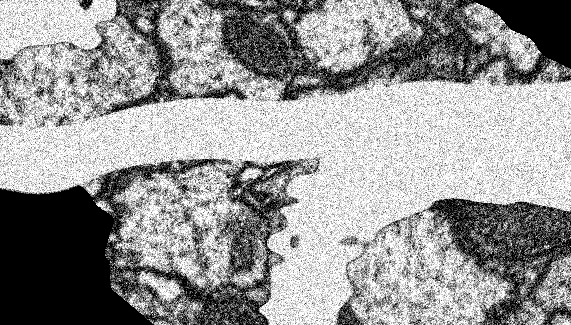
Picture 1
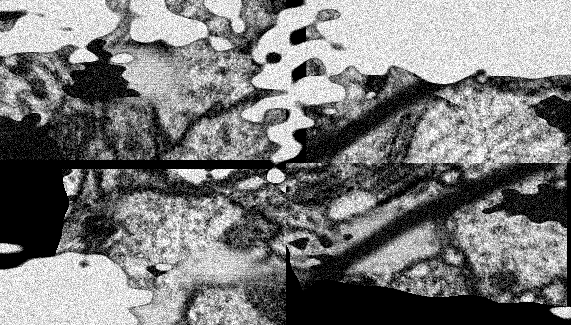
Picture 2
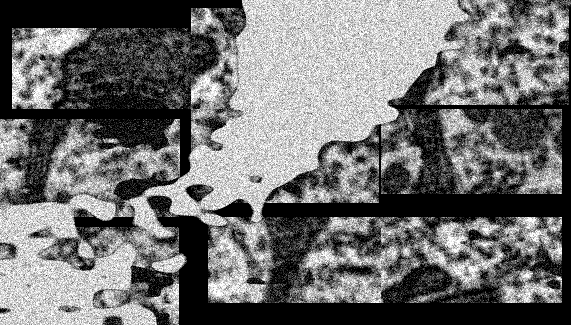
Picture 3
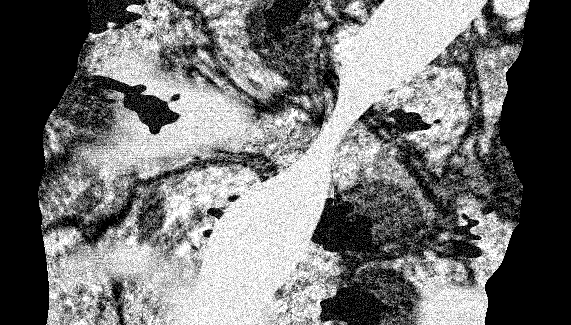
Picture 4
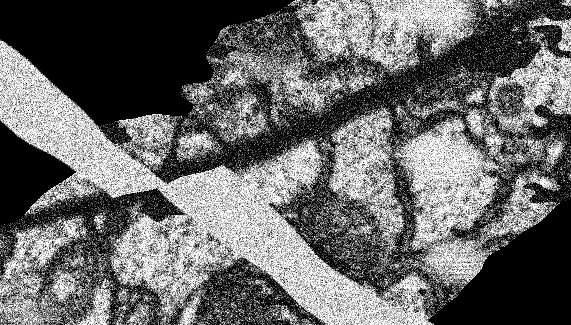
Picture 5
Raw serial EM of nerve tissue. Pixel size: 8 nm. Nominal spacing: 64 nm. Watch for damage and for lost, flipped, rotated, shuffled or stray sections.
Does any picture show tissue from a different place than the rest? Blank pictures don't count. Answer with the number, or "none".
3

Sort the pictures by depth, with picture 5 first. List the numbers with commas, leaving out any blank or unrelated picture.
5, 4, 2, 1

